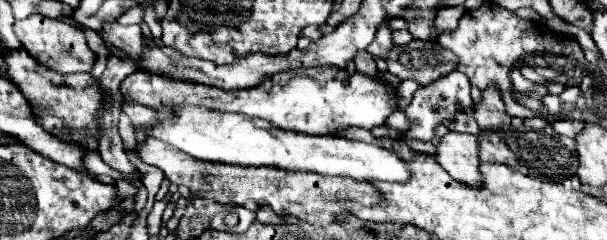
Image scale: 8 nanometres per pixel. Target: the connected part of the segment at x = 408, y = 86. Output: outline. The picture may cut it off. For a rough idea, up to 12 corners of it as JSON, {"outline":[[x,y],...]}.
{"outline":[[405,80],[399,84],[401,96],[401,110],[409,104],[413,92],[421,84],[415,80]]}

